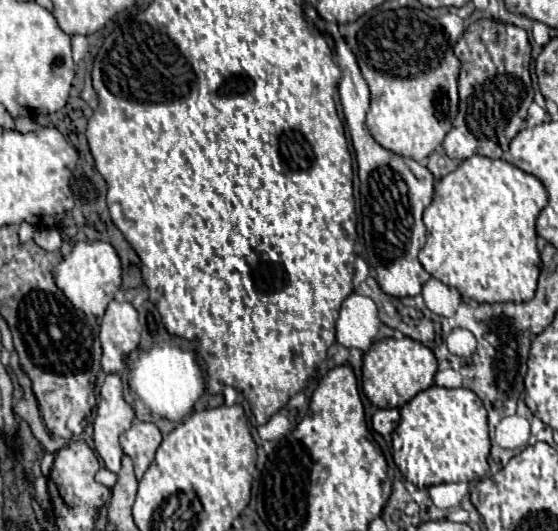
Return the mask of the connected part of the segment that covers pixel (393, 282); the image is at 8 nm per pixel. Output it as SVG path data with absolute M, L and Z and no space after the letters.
M334 38L336 62L342 70L342 80L338 84L340 100L344 106L346 124L350 128L352 144L358 160L360 178L360 204L364 222L364 240L368 250L368 264L376 274L380 288L396 298L416 296L430 274L422 268L418 252L426 242L426 226L422 222L422 212L430 206L434 196L434 176L424 164L412 158L398 156L382 148L366 128L366 114L370 108L370 90L360 74L356 56L346 38Z

